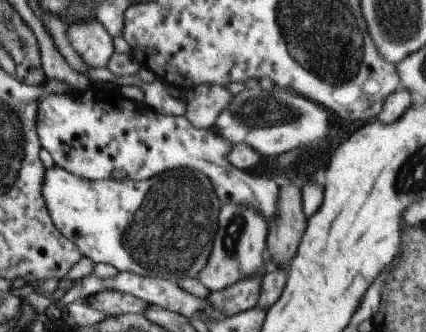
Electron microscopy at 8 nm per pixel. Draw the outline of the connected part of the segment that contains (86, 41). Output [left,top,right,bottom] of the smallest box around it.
[66,18,114,68]

